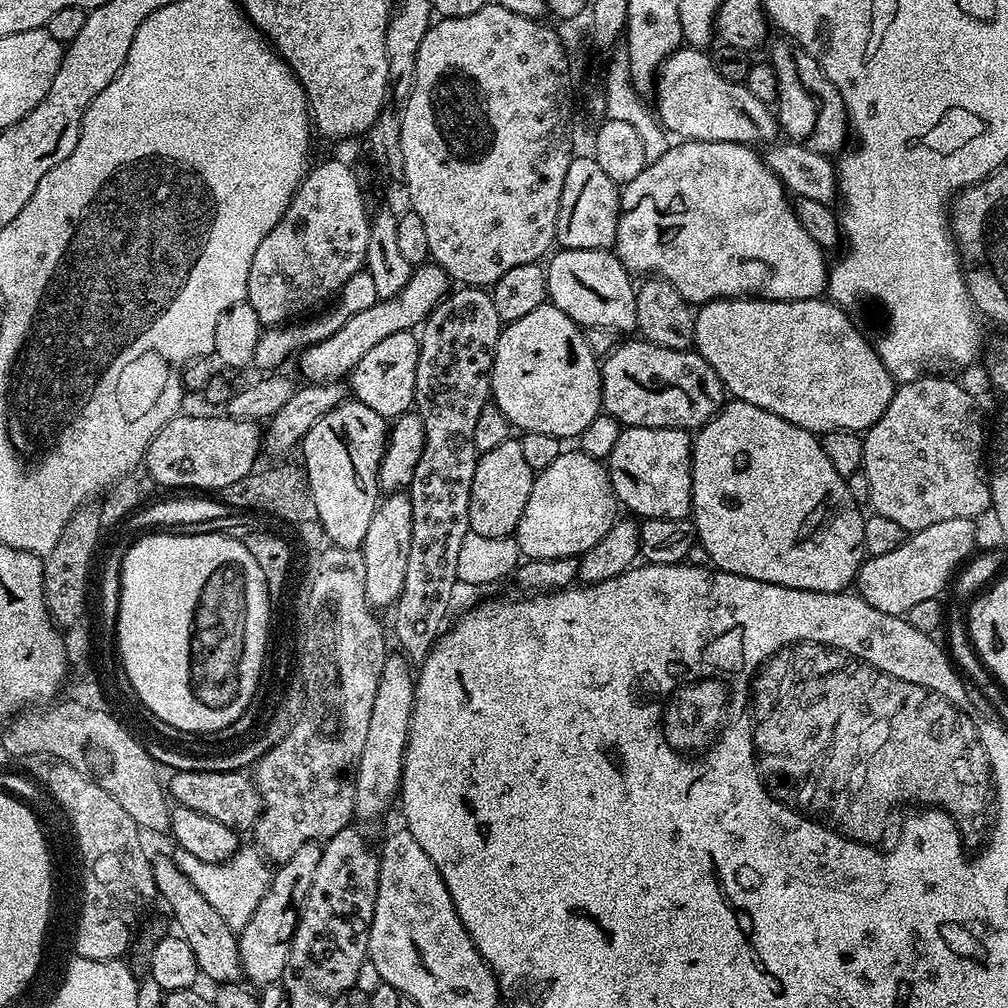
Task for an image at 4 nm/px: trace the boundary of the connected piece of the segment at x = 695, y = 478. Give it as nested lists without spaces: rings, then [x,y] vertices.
[[[732,398],[724,407],[695,433],[692,442],[692,515],[696,525],[696,539],[709,555],[711,563],[719,571],[738,574],[746,578],[754,578],[758,582],[770,582],[787,588],[801,588],[811,592],[842,592],[855,581],[860,572],[860,565],[866,559],[862,542],[862,526],[865,517],[860,516],[861,509],[850,494],[848,481],[838,474],[838,470],[830,462],[823,443],[813,433],[804,428],[794,426],[794,422],[786,422],[786,418],[778,418],[778,414],[770,414],[770,410],[762,410],[758,406],[750,406],[750,402]]]

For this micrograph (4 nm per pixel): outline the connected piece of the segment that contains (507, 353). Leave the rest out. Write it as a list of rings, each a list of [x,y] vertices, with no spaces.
[[[545,302],[526,318],[501,327],[493,354],[491,399],[521,433],[578,438],[602,412],[600,366],[585,329]]]

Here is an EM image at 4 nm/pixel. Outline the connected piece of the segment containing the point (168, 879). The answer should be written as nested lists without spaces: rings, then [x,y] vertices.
[[[158,858],[152,860],[152,873],[154,874],[154,882],[156,883],[156,890],[159,896],[159,899],[162,901],[165,900],[168,903],[168,908],[172,911],[171,919],[174,921],[176,919],[176,924],[178,927],[178,935],[186,942],[186,946],[190,946],[190,950],[194,950],[194,962],[198,962],[200,967],[201,977],[216,980],[215,982],[236,982],[241,979],[242,973],[240,971],[240,941],[238,939],[237,933],[233,928],[228,925],[228,923],[222,918],[222,914],[218,914],[218,910],[214,910],[214,906],[210,906],[210,902],[206,902],[206,898],[202,898],[202,894],[198,891],[190,882],[190,878],[186,878],[186,874],[178,867],[175,862],[175,859],[168,858],[168,860],[158,860]]]

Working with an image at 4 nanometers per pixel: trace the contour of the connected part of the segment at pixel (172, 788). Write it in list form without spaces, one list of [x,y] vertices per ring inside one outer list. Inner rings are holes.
[[[178,772],[171,773],[172,781],[167,781],[166,792],[179,807],[198,810],[198,814],[206,814],[206,818],[214,818],[214,822],[222,822],[222,826],[230,826],[237,830],[251,829],[260,817],[260,795],[253,777],[239,772]]]

